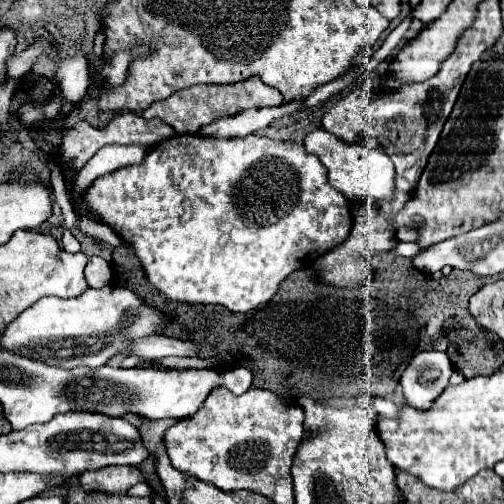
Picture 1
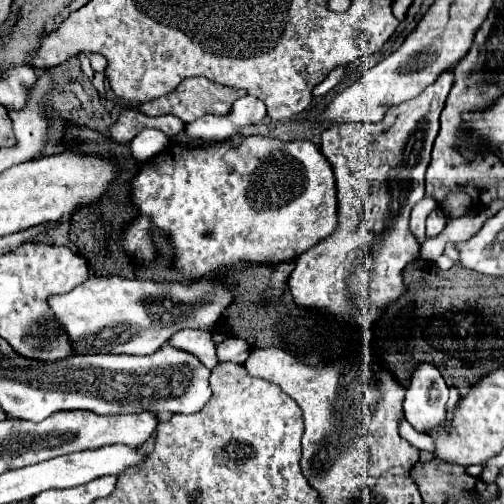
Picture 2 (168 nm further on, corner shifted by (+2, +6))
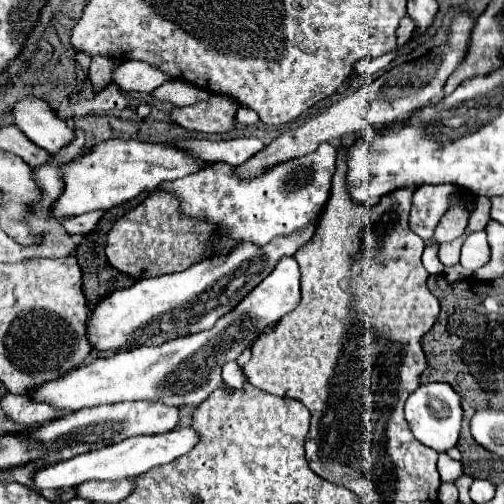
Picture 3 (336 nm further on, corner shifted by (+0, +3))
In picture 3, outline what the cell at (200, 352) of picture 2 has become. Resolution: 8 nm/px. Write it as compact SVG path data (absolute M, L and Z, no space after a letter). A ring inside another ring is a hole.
M226 362L224 364L224 382L230 388L242 388L244 374L242 374L242 368L238 368L236 362Z

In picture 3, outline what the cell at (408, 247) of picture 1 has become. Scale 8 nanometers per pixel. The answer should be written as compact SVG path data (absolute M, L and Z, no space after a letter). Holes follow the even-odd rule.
M486 230L472 232L462 244L460 264L470 272L474 272L480 266L484 266L488 260L490 260L490 254L488 254L488 242L486 242Z

